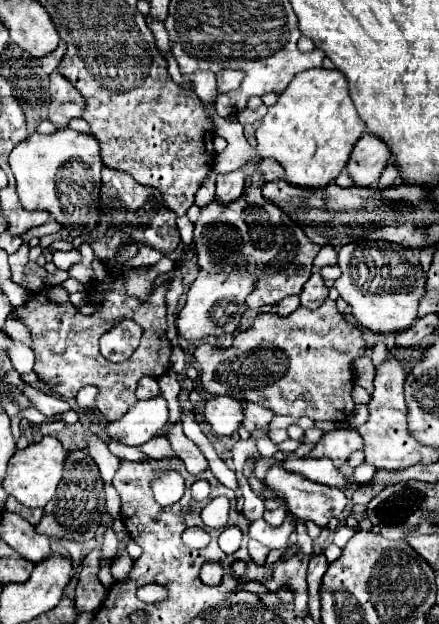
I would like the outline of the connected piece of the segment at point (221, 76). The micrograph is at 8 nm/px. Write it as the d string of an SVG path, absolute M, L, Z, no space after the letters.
M220 70L216 74L216 80L218 80L218 92L230 92L240 86L240 82L244 80L244 72L242 70Z

